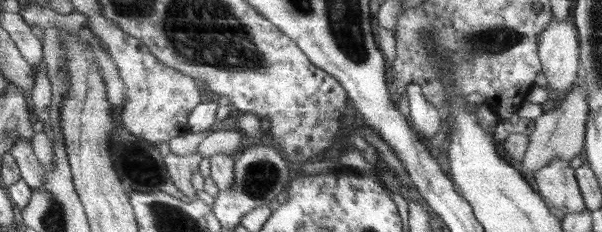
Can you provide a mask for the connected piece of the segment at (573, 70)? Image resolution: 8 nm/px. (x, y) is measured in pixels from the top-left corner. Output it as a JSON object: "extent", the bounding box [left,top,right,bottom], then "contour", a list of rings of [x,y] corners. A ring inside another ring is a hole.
{"extent":[536,20,579,93],"contour":[[[549,20],[547,28],[537,37],[536,57],[540,72],[555,93],[574,87],[579,65],[577,33],[571,21]]]}

